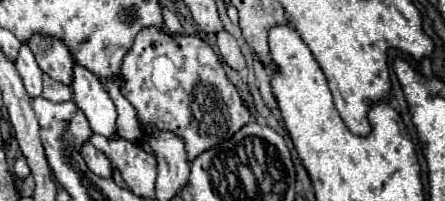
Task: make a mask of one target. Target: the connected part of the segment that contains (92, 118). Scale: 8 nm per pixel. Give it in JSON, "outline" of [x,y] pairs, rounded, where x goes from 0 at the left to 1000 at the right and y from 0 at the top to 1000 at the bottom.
{"outline":[[[166,323],[162,453],[166,502],[198,582],[207,652],[234,682],[261,672],[261,532],[225,393],[193,333]]]}

